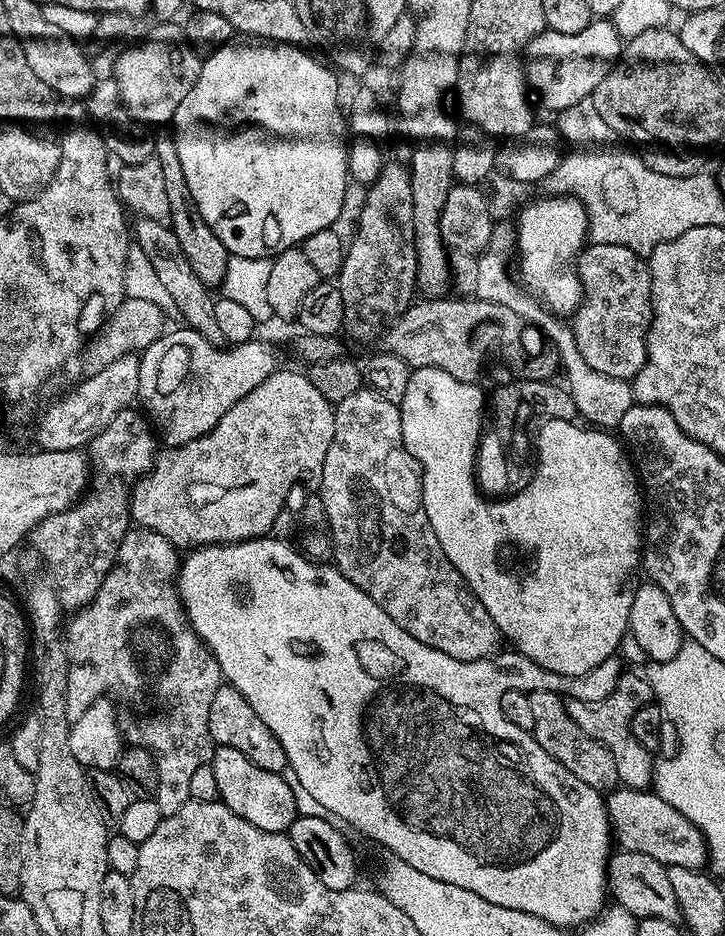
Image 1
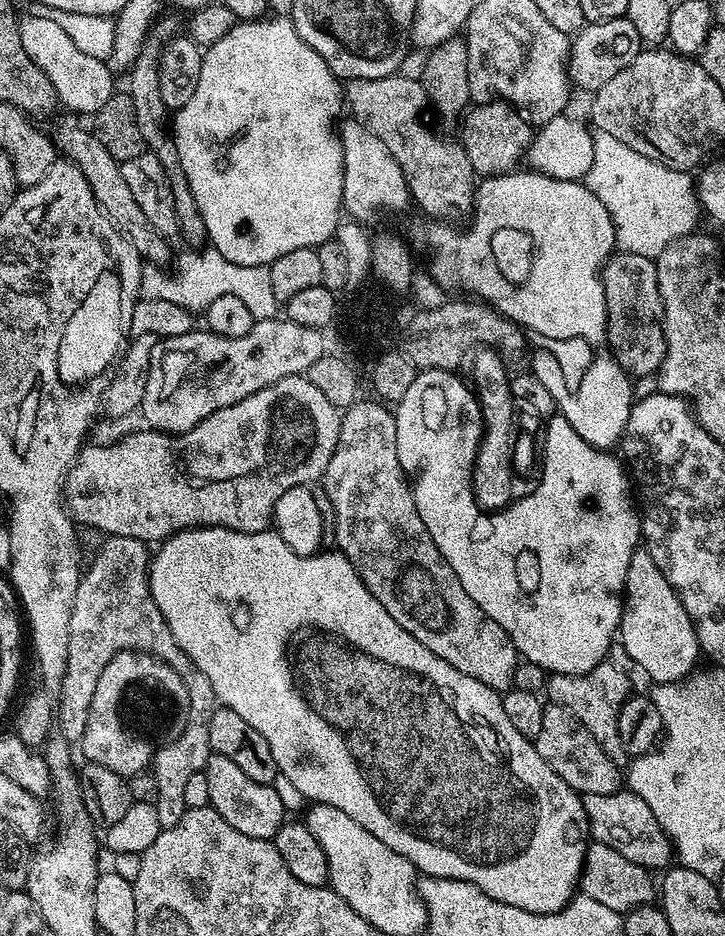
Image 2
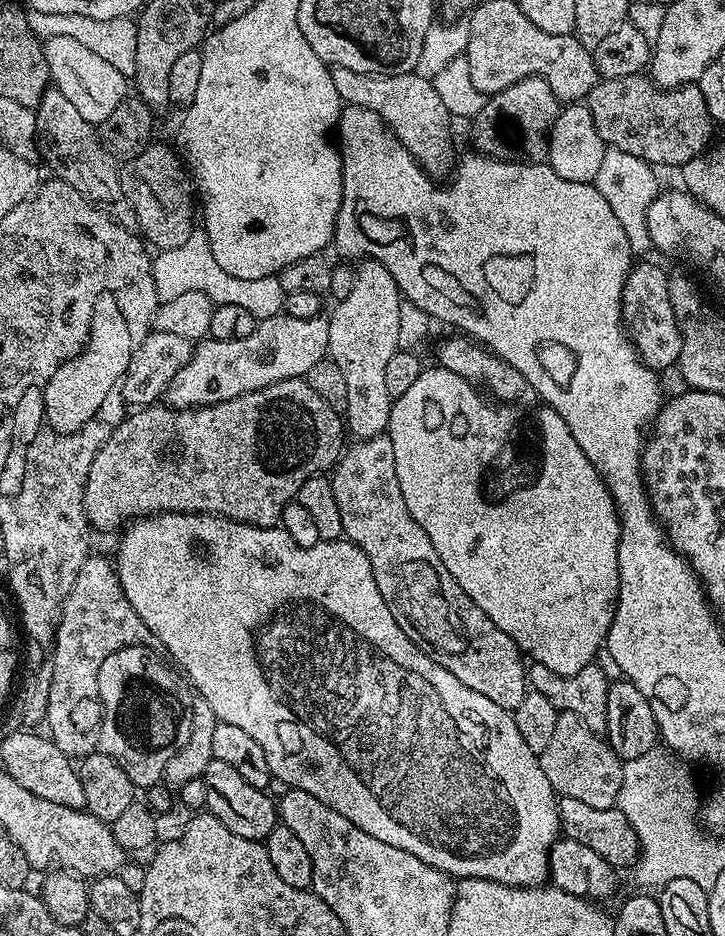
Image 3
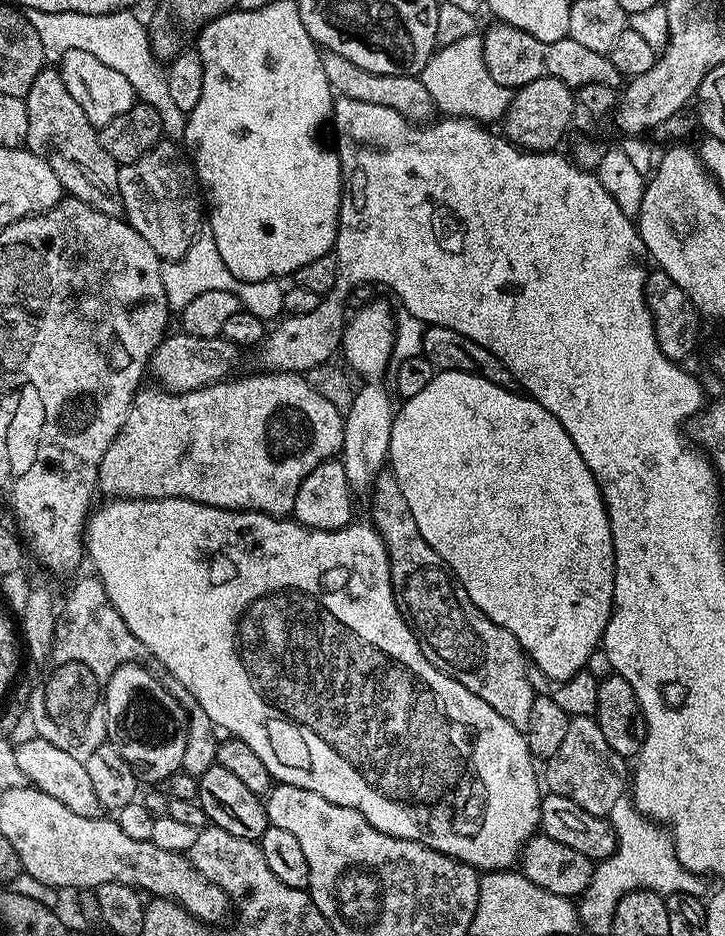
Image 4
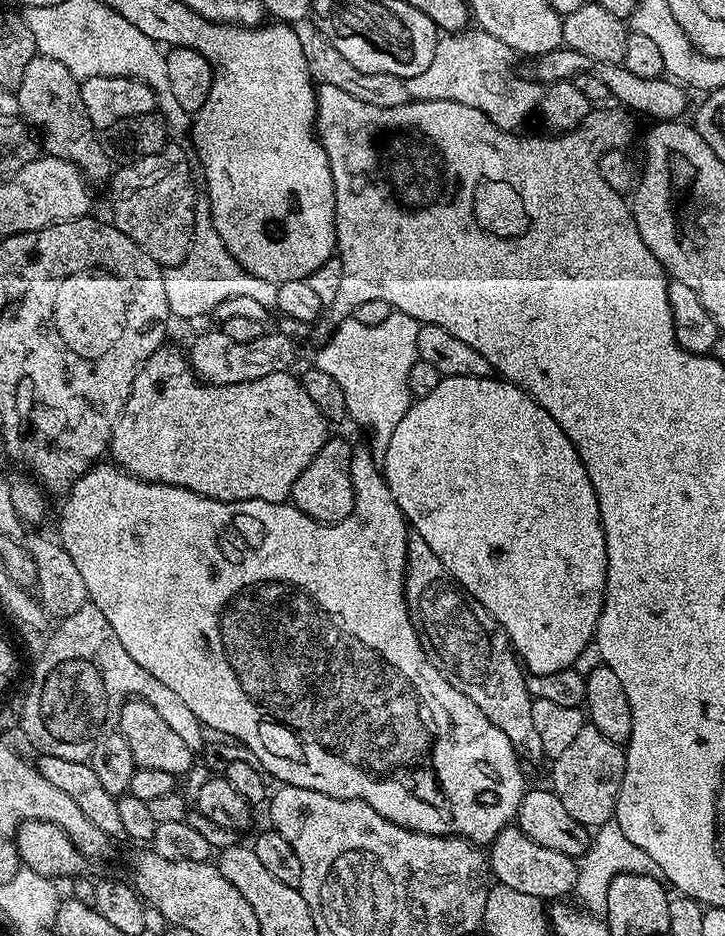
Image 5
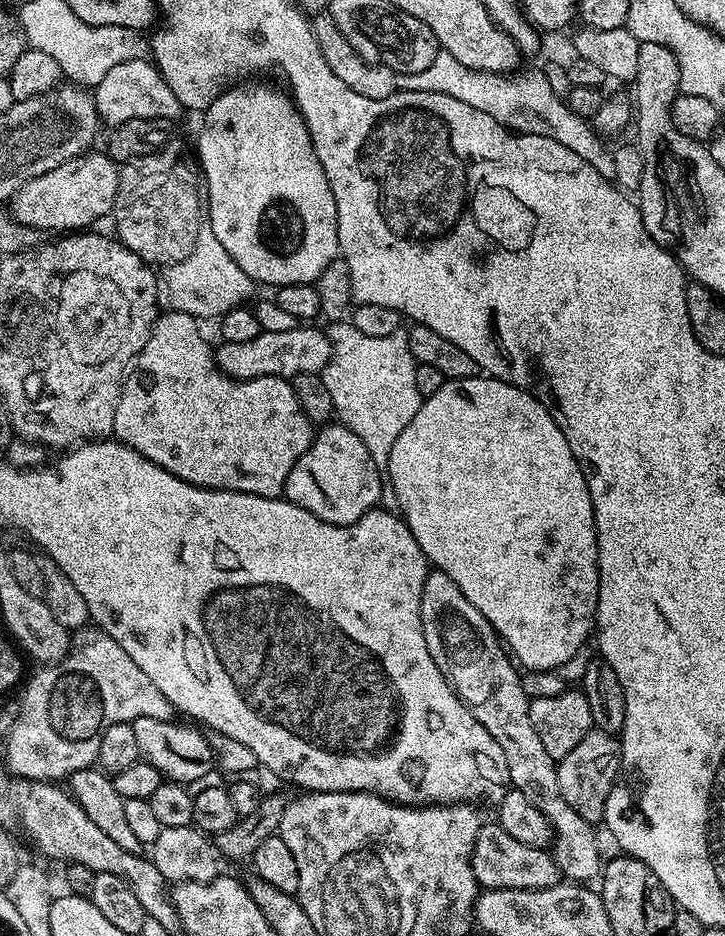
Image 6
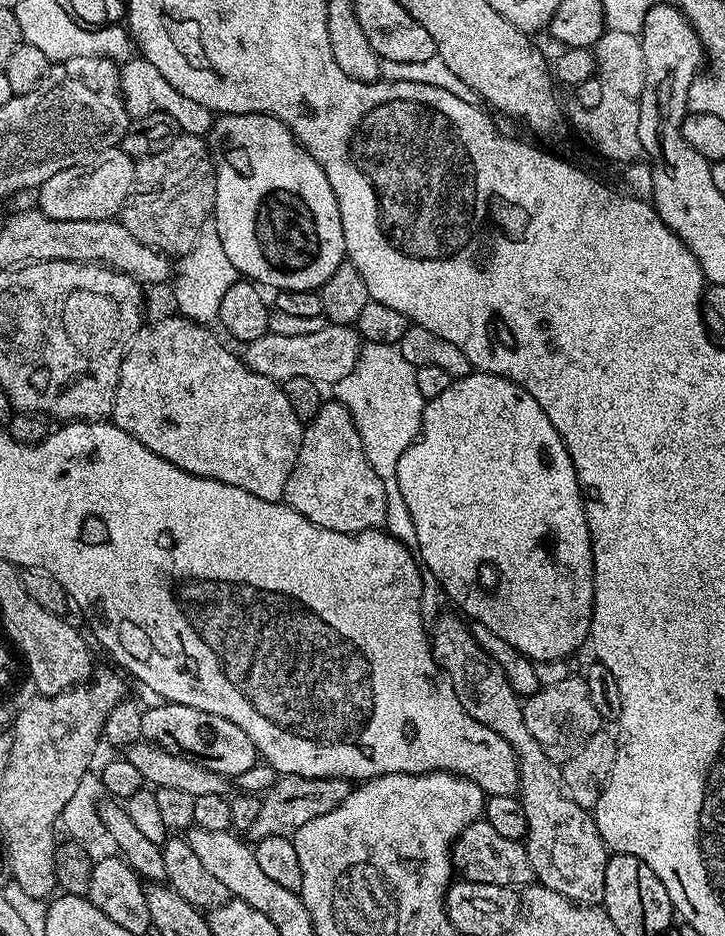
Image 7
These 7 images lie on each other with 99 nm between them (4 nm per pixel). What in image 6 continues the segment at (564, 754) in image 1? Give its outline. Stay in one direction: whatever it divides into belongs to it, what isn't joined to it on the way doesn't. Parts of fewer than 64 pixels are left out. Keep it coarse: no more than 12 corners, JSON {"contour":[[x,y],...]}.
{"contour":[[593,730],[556,765],[574,814],[599,825],[620,742]]}

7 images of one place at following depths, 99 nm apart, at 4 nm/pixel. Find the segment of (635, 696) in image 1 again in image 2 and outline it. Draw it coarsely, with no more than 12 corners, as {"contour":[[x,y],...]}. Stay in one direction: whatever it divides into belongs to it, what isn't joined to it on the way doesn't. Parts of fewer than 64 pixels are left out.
{"contour":[[611,662],[577,676],[553,672],[547,699],[562,706],[614,763],[630,757],[616,723],[633,691]]}

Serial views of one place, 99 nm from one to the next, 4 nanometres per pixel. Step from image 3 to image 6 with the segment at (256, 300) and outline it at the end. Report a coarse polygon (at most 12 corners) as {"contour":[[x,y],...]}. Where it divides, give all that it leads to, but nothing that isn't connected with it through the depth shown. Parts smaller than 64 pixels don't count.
{"contour":[[206,218],[190,258],[171,265],[171,307],[226,315],[254,289]]}

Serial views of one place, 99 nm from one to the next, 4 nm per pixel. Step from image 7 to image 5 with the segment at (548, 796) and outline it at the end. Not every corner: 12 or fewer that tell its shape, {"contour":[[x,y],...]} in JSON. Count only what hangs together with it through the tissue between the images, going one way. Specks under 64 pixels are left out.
{"contour":[[408,538],[422,650],[514,746],[543,761],[525,669],[438,554]]}

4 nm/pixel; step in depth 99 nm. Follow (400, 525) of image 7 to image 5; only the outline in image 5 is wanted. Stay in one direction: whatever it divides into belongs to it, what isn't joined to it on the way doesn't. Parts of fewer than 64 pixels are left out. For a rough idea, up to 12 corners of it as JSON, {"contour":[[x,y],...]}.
{"contour":[[343,320],[316,352],[383,461],[412,405],[421,323]]}

